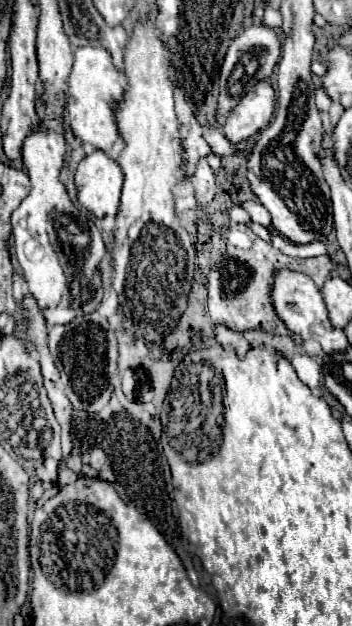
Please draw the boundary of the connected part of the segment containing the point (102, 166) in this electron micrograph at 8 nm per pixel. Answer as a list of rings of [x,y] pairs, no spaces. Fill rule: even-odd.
[[[95,150],[85,156],[75,172],[75,186],[79,204],[93,216],[115,216],[119,208],[119,192],[123,186],[123,172],[119,164],[105,152]]]

